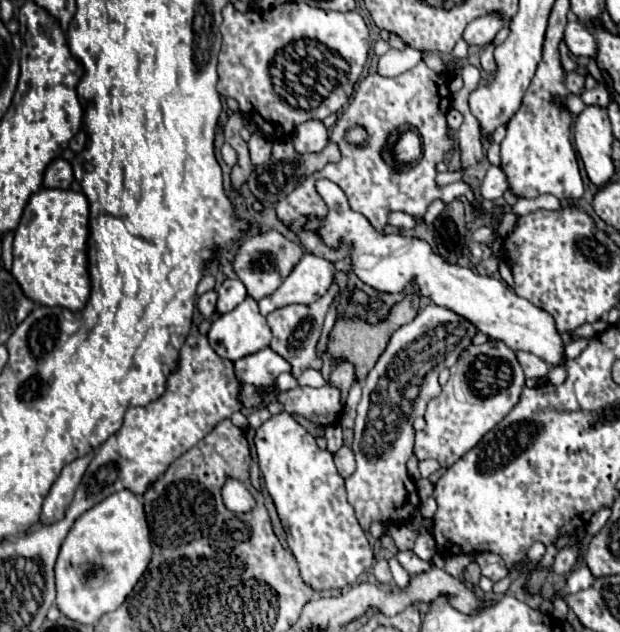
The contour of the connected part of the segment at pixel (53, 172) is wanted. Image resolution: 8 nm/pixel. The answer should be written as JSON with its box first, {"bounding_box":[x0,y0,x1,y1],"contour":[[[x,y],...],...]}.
{"bounding_box":[43,158,73,188],"contour":[[[55,158],[45,170],[43,186],[45,188],[69,188],[71,182],[73,182],[71,164],[63,158]]]}

